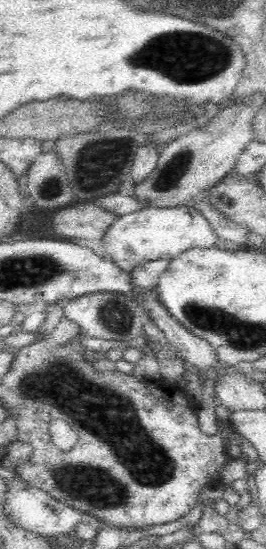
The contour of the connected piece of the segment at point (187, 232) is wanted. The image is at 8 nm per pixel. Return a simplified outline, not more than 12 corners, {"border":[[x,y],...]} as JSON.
{"border":[[147,207],[105,232],[108,258],[131,271],[214,247],[194,207]]}

